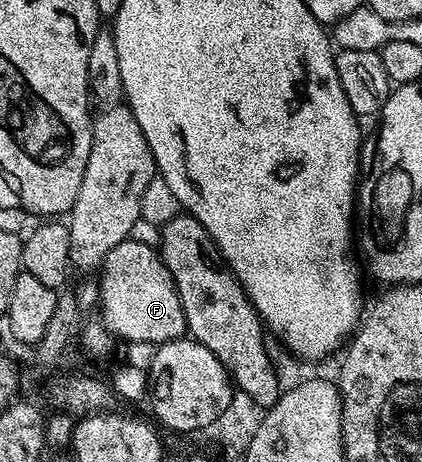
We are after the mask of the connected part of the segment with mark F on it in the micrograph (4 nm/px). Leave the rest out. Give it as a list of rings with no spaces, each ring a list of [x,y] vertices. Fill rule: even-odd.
[[[133,239],[119,242],[101,264],[100,323],[118,341],[134,340],[137,344],[160,346],[186,335],[179,294],[160,251],[152,243],[143,245]]]

